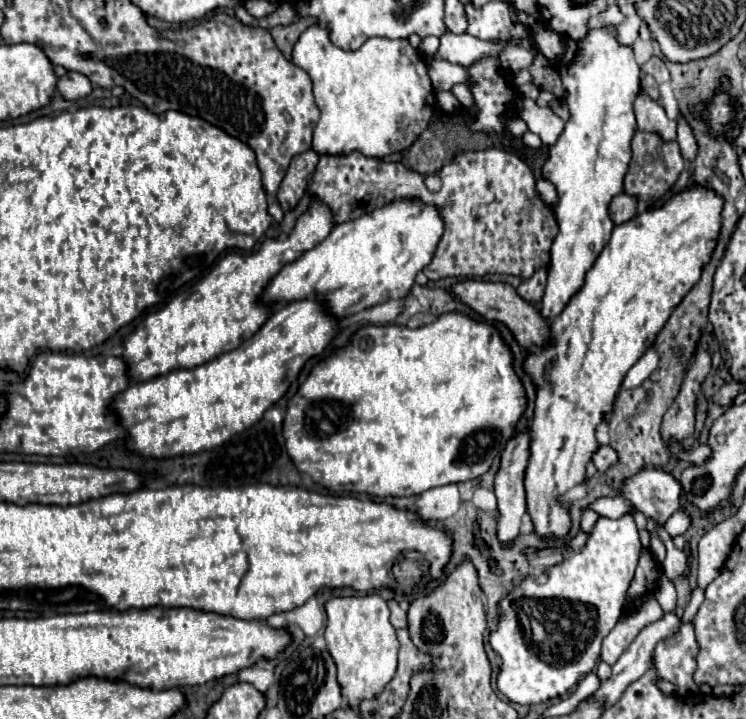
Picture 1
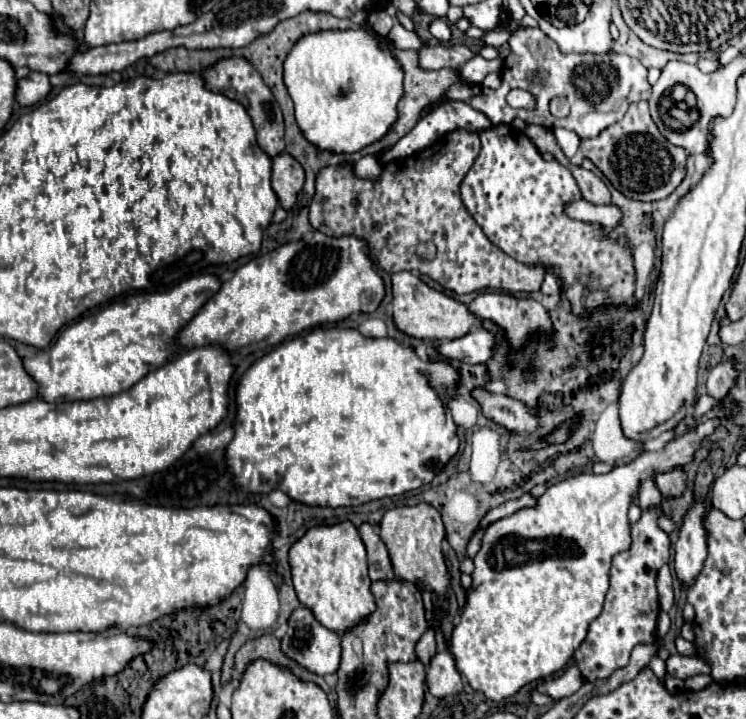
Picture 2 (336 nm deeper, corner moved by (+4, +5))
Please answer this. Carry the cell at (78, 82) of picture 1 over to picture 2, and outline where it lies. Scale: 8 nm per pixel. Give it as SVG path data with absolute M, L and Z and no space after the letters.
M30 73L28 77L18 81L18 89L16 89L16 101L20 105L36 105L40 101L44 101L50 93L52 85L50 85L50 77L44 73Z

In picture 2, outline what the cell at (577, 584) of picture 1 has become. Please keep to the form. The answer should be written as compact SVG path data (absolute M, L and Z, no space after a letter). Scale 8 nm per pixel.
M710 419L684 437L670 441L662 451L644 451L632 463L614 467L612 473L584 473L554 483L542 497L538 497L534 509L520 509L486 529L482 547L474 557L472 589L462 609L462 619L452 631L452 655L456 667L468 679L472 689L484 693L490 701L502 701L516 695L524 685L546 679L566 667L574 657L576 647L586 639L590 623L602 611L612 557L630 547L628 507L632 495L638 493L638 483L646 473L656 475L660 471L670 471L676 465L690 463L702 437L710 435L718 425L720 419Z

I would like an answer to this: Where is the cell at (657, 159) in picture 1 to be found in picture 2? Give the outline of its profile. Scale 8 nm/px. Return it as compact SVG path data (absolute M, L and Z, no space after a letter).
M646 101L632 103L624 119L606 127L596 139L582 139L580 151L604 173L614 189L636 201L666 199L682 183L686 173L686 151L660 135L652 123Z

